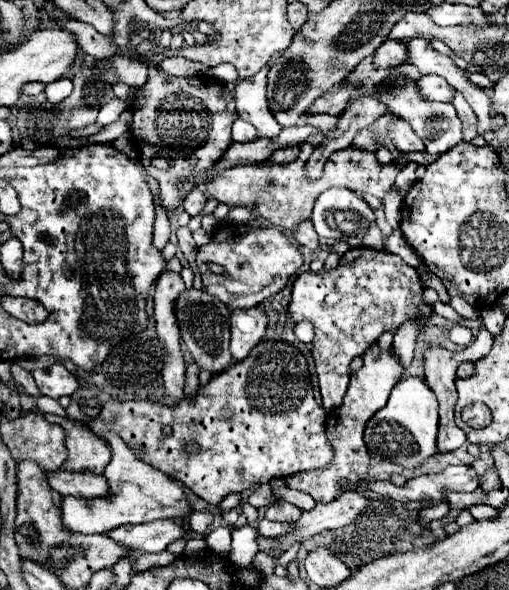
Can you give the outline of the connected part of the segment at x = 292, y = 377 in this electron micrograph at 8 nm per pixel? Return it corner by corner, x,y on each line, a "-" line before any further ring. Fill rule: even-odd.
261,340
245,360
231,364
229,370
213,376
207,386
201,386
195,400
183,398
175,408
149,400
109,400
101,408
101,414
89,424
89,428
99,436
103,436
107,430
119,432
127,446
141,454
143,462
171,478
181,480
211,506
219,506
229,492
245,492
251,486
265,484
273,478
287,478
297,472
331,464
333,448
325,436
325,416
327,412
313,398
305,356
293,344
281,340
-
165,424
173,428
169,436
163,434
-
189,444
197,444
199,452
187,454
185,448

